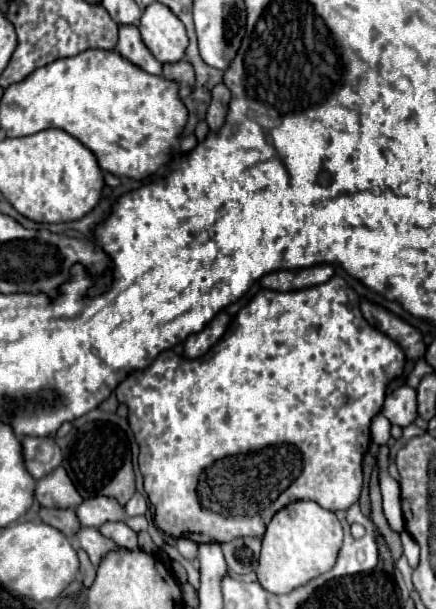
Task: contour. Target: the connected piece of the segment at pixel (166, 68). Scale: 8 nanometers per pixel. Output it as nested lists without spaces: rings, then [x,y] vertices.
[[[181,59],[177,63],[165,63],[163,65],[163,77],[181,83],[181,97],[191,95],[193,83],[195,83],[195,71],[187,59]]]

